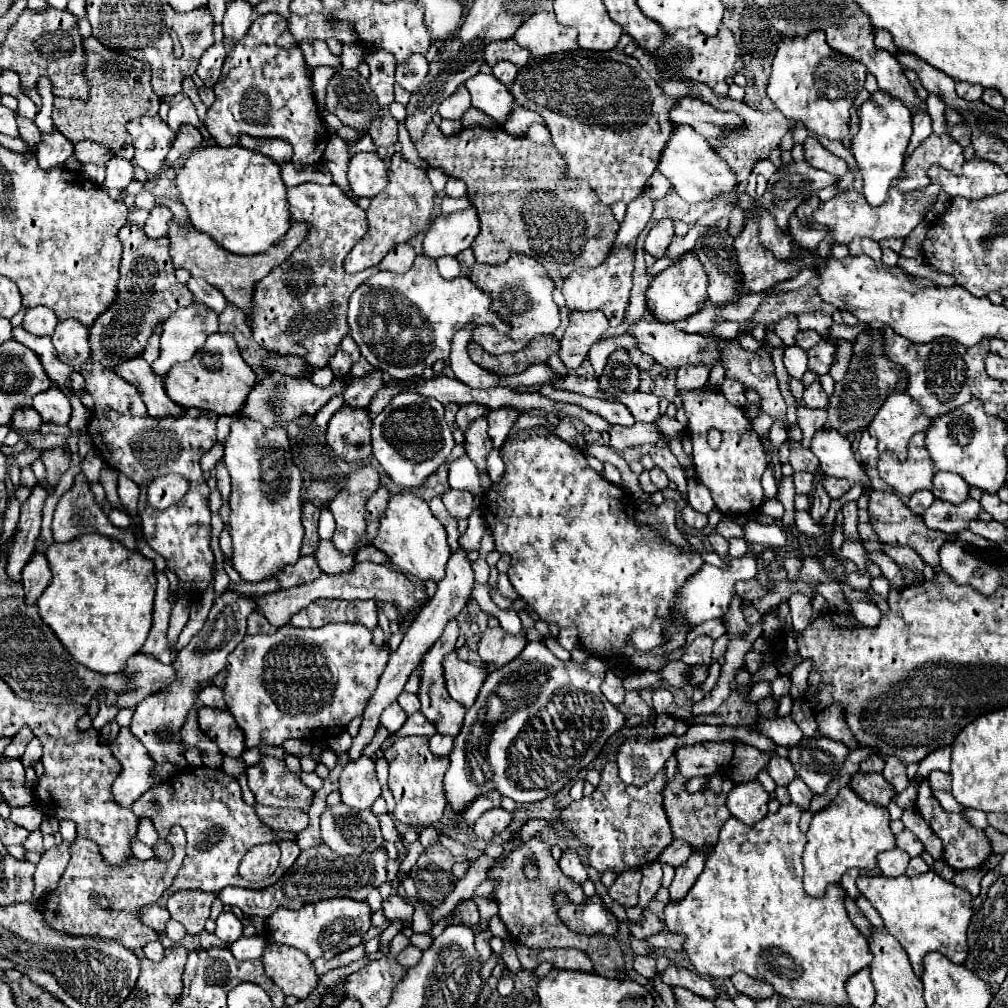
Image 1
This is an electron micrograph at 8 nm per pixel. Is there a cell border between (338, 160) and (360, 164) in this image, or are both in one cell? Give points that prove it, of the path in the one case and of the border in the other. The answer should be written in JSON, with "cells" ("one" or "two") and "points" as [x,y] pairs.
{"cells":"two","points":[[352,194],[352,189],[350,188],[348,182],[347,171],[349,161],[353,153]]}

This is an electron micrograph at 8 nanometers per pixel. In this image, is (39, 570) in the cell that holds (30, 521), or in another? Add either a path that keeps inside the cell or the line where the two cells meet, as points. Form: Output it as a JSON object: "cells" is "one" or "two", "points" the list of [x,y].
{"cells":"two","points":[[22,582],[23,569],[27,566],[27,563],[29,563],[31,557],[36,552]]}

